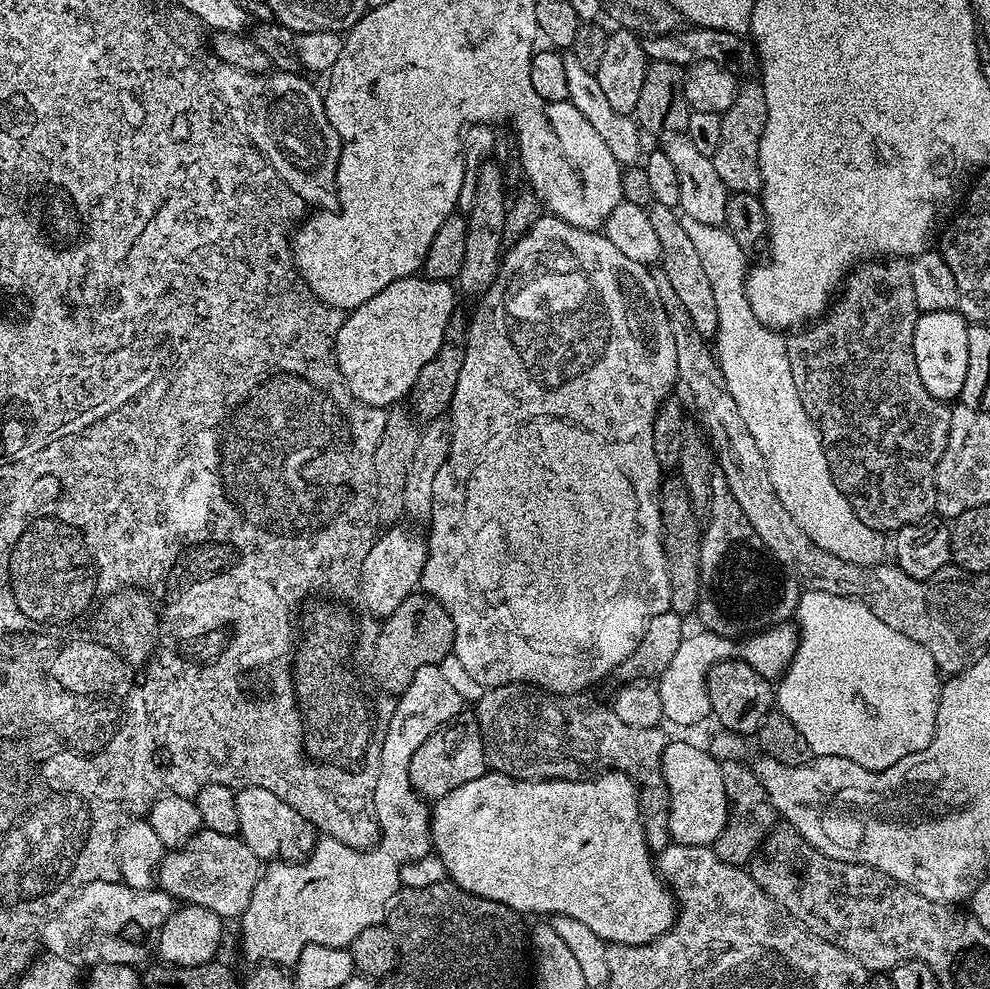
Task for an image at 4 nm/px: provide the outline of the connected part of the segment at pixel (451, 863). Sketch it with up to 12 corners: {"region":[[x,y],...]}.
{"region":[[488,770],[431,805],[447,879],[649,944],[678,905],[624,771]]}

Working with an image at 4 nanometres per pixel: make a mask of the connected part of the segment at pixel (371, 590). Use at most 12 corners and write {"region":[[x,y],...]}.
{"region":[[402,526],[365,554],[360,595],[387,618],[417,591],[427,543]]}

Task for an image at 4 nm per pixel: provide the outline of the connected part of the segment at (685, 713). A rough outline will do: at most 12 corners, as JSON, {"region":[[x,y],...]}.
{"region":[[795,623],[737,643],[685,635],[655,685],[667,723],[709,719],[708,672],[739,657],[779,681],[800,645]]}

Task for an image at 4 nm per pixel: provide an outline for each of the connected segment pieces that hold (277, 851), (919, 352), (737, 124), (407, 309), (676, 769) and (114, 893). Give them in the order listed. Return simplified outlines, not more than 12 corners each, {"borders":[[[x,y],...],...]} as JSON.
{"borders":[[[236,792],[239,837],[262,862],[299,862],[317,829],[277,792]],[[921,312],[914,362],[922,386],[952,402],[966,382],[969,323]],[[745,79],[711,157],[729,193],[763,189],[766,90]],[[423,274],[351,309],[350,394],[391,409],[443,346],[458,292]],[[673,739],[662,754],[677,844],[712,846],[728,821],[721,761]],[[95,880],[43,921],[47,955],[124,966],[128,927],[159,930],[163,890]]]}

